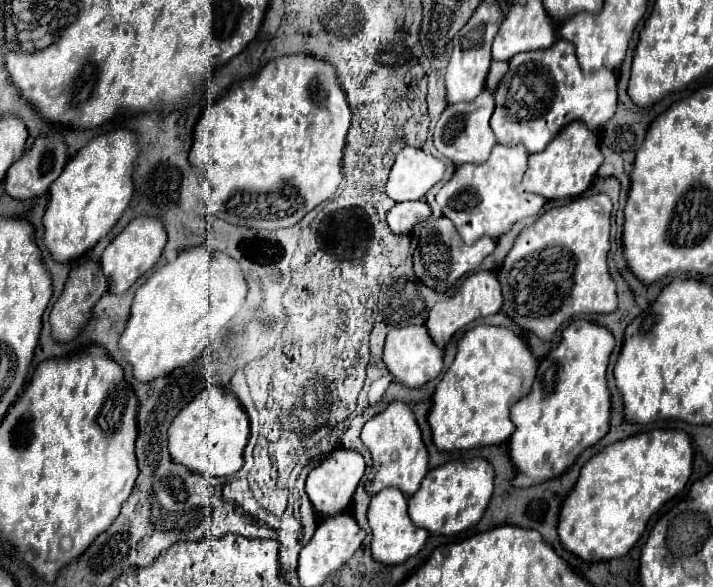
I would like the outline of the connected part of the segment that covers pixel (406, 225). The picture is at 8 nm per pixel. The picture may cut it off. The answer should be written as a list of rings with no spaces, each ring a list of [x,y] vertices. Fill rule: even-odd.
[[[405,201],[395,203],[387,213],[387,223],[393,233],[409,233],[417,223],[425,221],[431,215],[431,207],[425,201]]]

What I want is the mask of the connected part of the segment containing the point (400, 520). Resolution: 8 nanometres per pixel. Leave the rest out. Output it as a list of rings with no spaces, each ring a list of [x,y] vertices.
[[[397,487],[383,489],[381,493],[371,497],[369,503],[369,527],[373,531],[371,539],[371,555],[375,561],[385,561],[387,565],[401,565],[409,557],[421,551],[427,541],[425,529],[417,529],[407,515],[407,499]]]

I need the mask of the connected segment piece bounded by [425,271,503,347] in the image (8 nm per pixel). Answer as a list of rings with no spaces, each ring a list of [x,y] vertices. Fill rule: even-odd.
[[[479,271],[479,273],[473,273],[465,279],[463,287],[449,299],[445,301],[437,301],[431,311],[429,311],[429,317],[425,321],[425,327],[429,331],[429,335],[433,337],[433,343],[437,347],[445,347],[447,341],[453,337],[453,333],[457,333],[461,327],[469,325],[471,321],[479,319],[479,317],[489,317],[489,315],[495,315],[499,309],[501,309],[501,287],[499,287],[499,281],[495,277],[495,273],[491,271]]]

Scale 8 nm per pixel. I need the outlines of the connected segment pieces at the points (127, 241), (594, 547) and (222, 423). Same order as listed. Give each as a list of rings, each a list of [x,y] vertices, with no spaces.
[[[135,217],[103,251],[101,269],[109,281],[109,291],[115,295],[125,293],[145,271],[149,271],[159,261],[165,243],[167,243],[167,233],[159,219]]]
[[[673,429],[639,433],[593,455],[559,513],[557,531],[563,549],[583,561],[623,557],[643,535],[651,515],[685,489],[691,477],[691,461],[689,435]]]
[[[219,387],[203,389],[169,427],[169,453],[173,461],[209,477],[227,477],[241,469],[243,449],[249,441],[249,417],[237,397]]]

